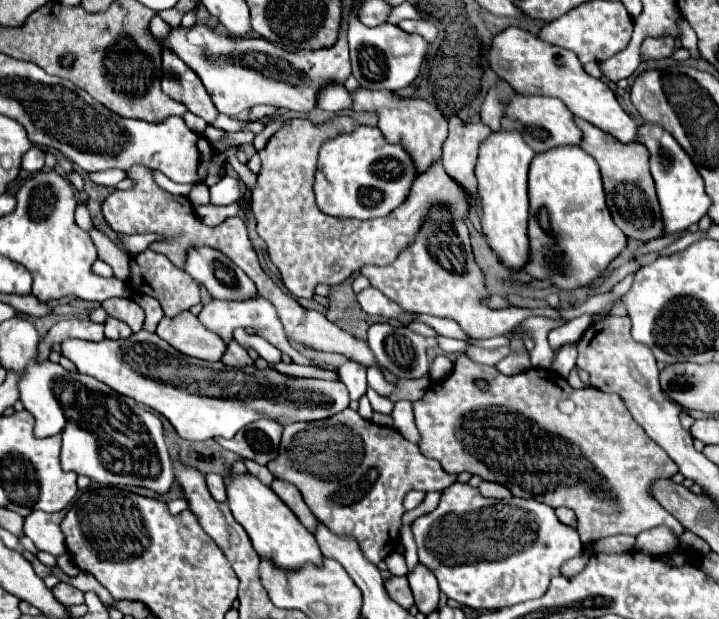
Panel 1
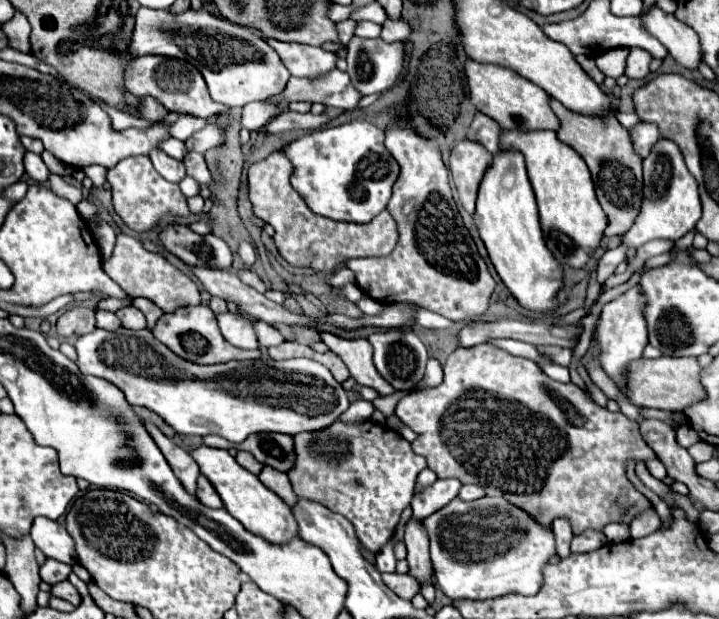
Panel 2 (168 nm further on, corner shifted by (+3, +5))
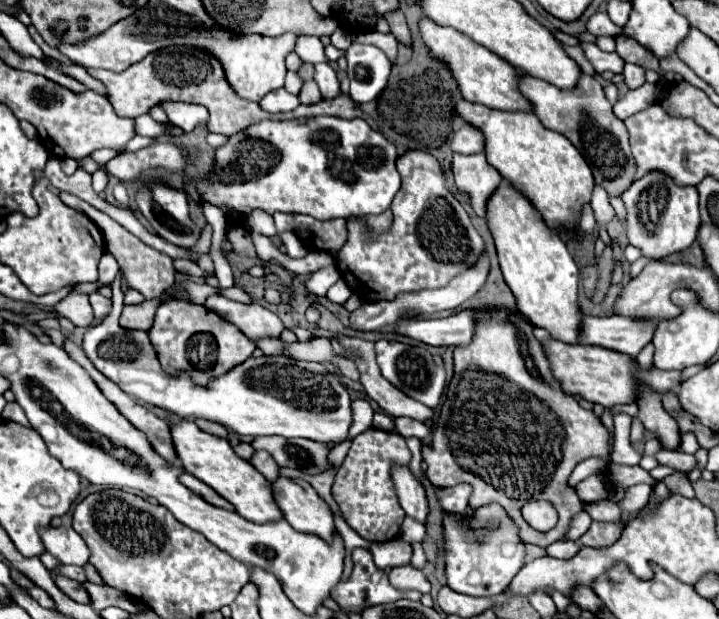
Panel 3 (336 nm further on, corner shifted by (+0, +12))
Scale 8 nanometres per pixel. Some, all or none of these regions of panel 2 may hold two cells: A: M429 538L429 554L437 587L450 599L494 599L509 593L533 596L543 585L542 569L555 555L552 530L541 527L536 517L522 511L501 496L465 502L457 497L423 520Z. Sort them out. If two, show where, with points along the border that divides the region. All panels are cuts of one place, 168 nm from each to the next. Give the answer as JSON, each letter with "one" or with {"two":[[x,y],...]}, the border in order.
{"A":"one"}

